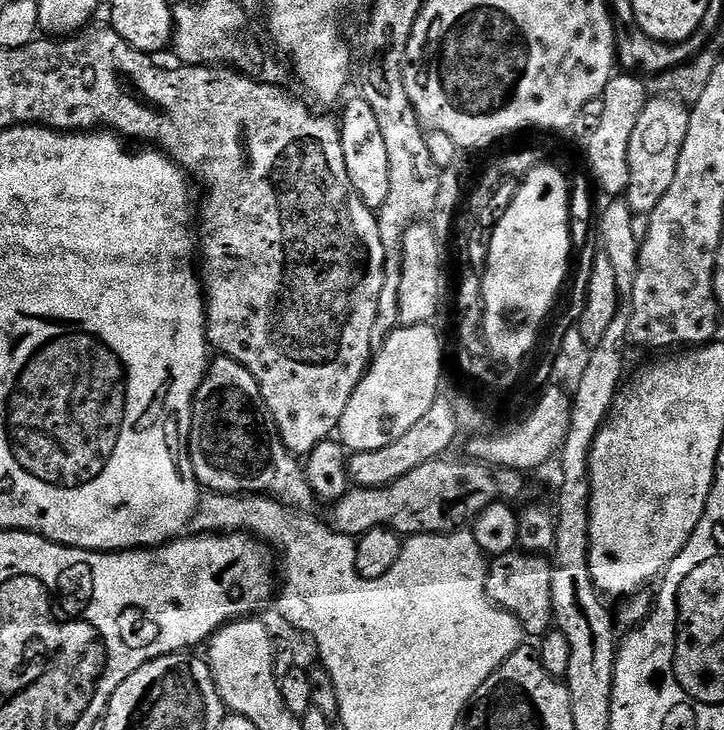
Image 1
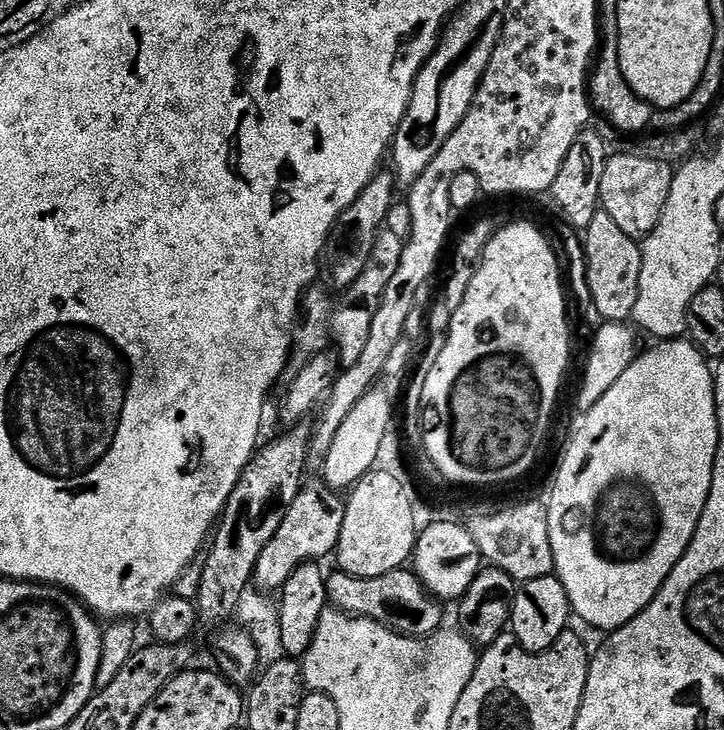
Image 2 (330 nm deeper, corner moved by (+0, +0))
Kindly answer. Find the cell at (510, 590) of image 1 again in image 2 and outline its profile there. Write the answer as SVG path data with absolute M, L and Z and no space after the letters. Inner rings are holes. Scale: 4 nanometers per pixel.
M411 567L395 568L378 578L351 576L339 570L333 572L328 576L328 599L333 609L384 624L403 636L428 638L437 631L435 628L444 616L441 601L429 592Z

